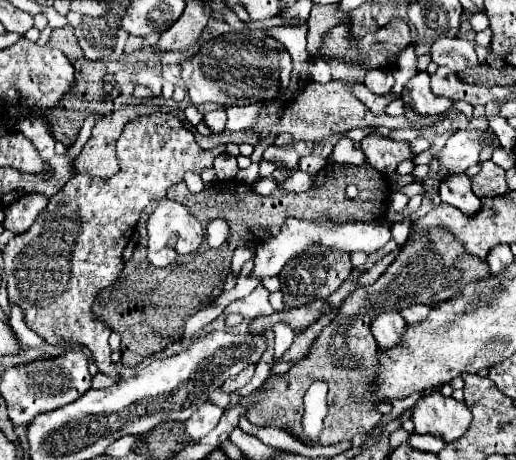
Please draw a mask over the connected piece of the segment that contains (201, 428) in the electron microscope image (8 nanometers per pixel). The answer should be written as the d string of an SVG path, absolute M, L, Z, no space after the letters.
M204 403L184 425L186 425L186 435L190 437L190 441L198 441L204 435L208 435L220 421L222 417L222 409L212 405L212 403Z

